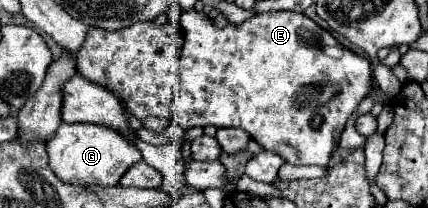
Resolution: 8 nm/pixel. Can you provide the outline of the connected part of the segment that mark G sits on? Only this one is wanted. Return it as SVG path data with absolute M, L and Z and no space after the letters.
M62 123L56 131L56 135L46 143L48 153L48 165L52 167L54 175L58 175L60 181L72 183L72 185L116 185L120 177L130 169L130 165L138 163L142 159L140 151L120 133L106 129L102 125L68 125Z

